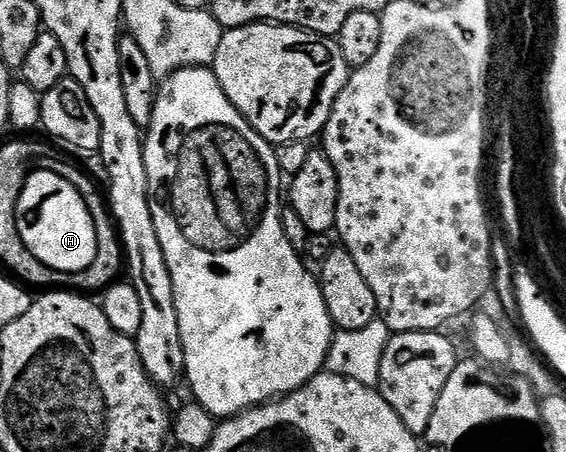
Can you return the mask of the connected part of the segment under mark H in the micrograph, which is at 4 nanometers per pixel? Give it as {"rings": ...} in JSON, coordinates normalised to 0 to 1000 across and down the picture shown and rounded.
{"rings":[[[58,374],[42,400],[28,454],[32,513],[53,549],[65,582],[85,597],[134,606],[170,571],[170,507],[154,451],[145,442],[133,400],[111,394],[92,376]]]}

